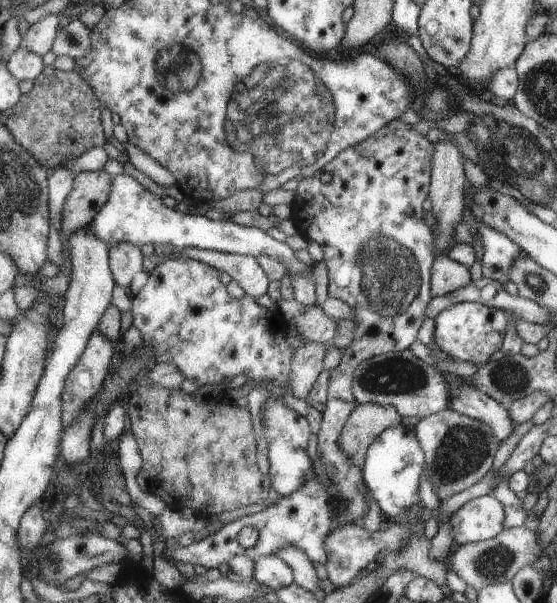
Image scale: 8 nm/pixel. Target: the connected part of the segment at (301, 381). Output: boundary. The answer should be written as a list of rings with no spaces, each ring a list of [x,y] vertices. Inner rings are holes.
[[[308,342],[299,346],[294,356],[294,366],[290,374],[291,394],[297,398],[307,398],[315,381],[323,370],[323,357],[329,343]]]

